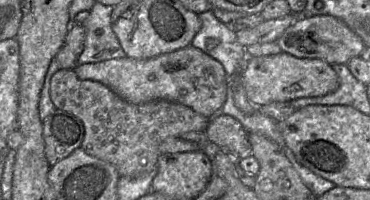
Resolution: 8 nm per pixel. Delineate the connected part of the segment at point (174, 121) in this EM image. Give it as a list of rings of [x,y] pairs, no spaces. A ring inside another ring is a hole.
[[[59,69],[50,82],[51,100],[58,110],[77,116],[84,125],[84,139],[81,149],[88,155],[112,164],[120,176],[138,176],[151,171],[158,164],[160,144],[169,137],[178,137],[187,132],[205,132],[210,118],[178,102],[158,99],[142,104],[132,104],[104,84],[80,79],[74,69]]]

